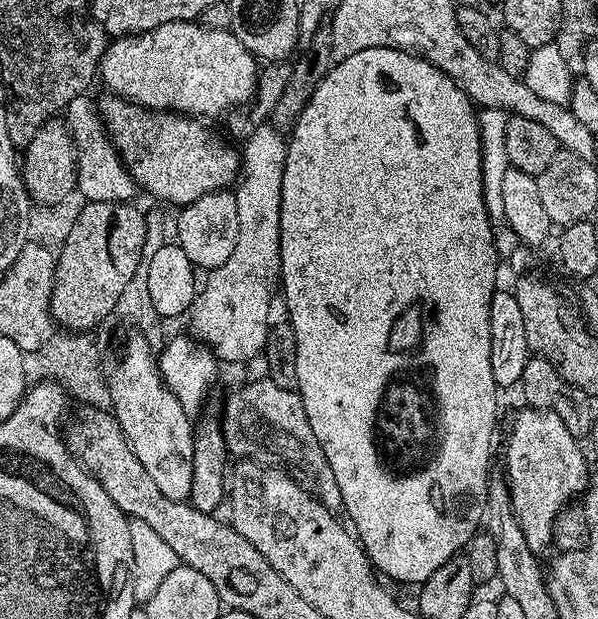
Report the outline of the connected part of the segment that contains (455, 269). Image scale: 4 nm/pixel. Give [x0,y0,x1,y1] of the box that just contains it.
[278,47,501,585]

